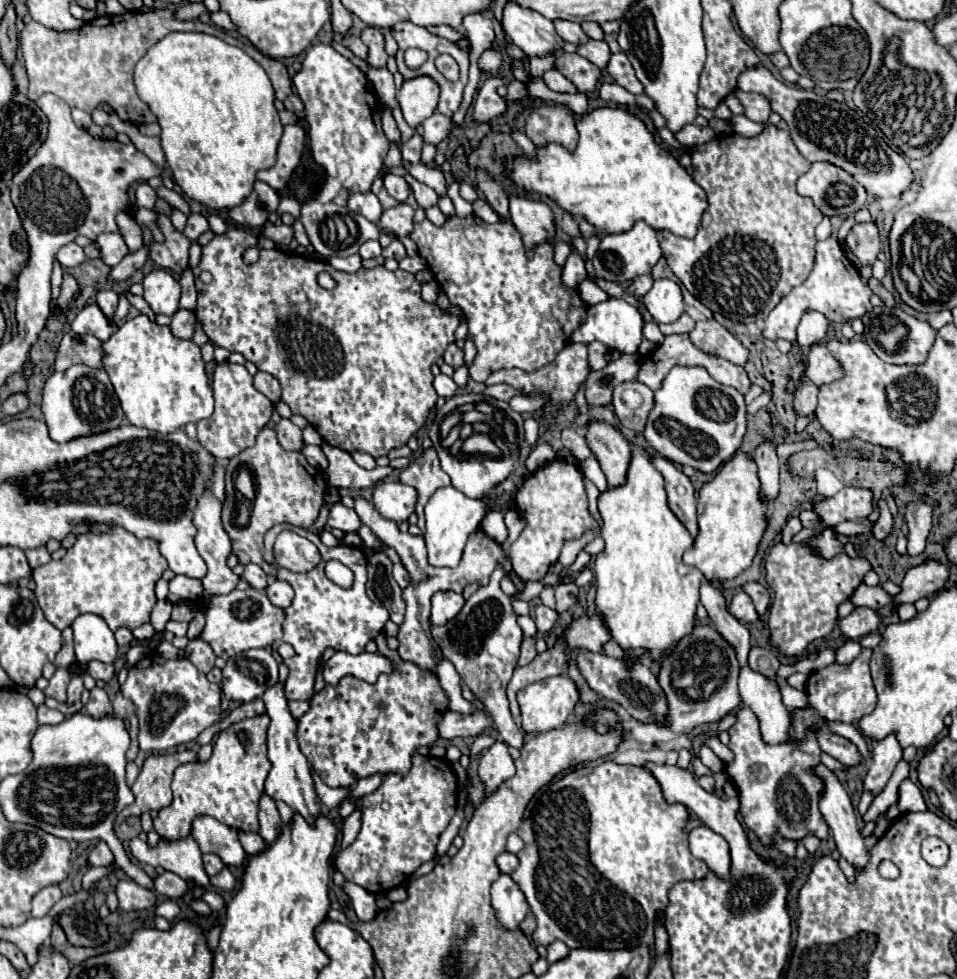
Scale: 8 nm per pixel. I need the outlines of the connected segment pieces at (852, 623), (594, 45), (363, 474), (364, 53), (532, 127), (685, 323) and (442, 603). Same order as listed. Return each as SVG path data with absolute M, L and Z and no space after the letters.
M854 608L848 618L838 620L842 634L850 640L858 640L870 632L876 632L882 624L882 614L874 608Z
M588 40L584 46L578 46L578 54L596 64L598 68L604 68L610 58L610 48L604 40Z
M322 444L322 450L326 454L326 458L330 460L330 466L326 470L328 474L328 484L332 484L334 488L352 488L352 490L364 490L364 488L372 488L374 484L378 484L382 478L386 478L388 474L394 472L392 466L380 468L376 466L374 470L364 470L360 468L352 456L340 448L334 448L330 444Z
M348 34L348 36L344 36L342 38L342 46L346 46L354 56L358 56L360 60L368 60L368 46L360 40L360 36L352 36L352 34Z
M566 106L536 108L526 120L526 136L536 146L544 146L546 142L560 142L568 150L574 150L578 142L574 118Z
M682 314L674 324L660 324L660 332L662 334L682 334L682 332L690 332L694 328L694 320L688 314Z
M452 590L446 592L436 592L432 596L432 624L440 626L446 624L448 620L452 620L464 606L464 596Z

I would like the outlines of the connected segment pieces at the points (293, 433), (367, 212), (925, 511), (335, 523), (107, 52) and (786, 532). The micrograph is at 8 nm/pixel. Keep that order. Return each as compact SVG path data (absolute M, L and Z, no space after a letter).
M282 418L278 424L276 424L276 434L278 434L278 442L284 450L302 450L304 448L304 440L302 440L302 430L292 424L290 420Z
M364 192L364 194L350 194L348 198L348 208L356 214L362 214L364 218L368 218L370 222L378 222L380 214L382 214L382 204L378 202L374 192Z
M924 502L908 504L906 526L908 526L908 554L916 556L926 546L926 538L932 526L932 508Z
M336 504L332 510L330 510L330 516L328 516L328 524L326 528L338 528L342 532L360 532L360 518L358 514L352 510L352 508L346 508L344 504Z
M156 8L146 12L126 12L120 16L98 16L86 22L78 30L56 32L38 22L30 22L20 32L20 48L24 56L24 66L28 70L28 98L36 100L44 92L60 96L68 106L92 112L98 104L108 104L124 122L130 124L150 124L156 116L140 100L132 80L136 62L146 54L150 46L162 40L170 32L204 32L212 34L228 44L234 44L234 36L224 30L204 24L198 18L178 20L174 10Z
M791 516L787 520L786 528L782 530L782 542L784 542L784 544L790 542L790 538L792 538L796 532L800 532L800 530L802 530L802 524L799 517Z

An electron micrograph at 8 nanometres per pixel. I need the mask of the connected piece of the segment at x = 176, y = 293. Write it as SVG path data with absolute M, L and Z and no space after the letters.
M152 270L144 280L144 300L154 312L172 316L180 308L180 284L168 270Z

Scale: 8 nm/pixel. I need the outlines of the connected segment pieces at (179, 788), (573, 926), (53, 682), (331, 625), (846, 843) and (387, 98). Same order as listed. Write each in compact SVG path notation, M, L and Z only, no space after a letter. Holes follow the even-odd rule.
M266 714L240 720L218 734L210 760L178 766L172 778L174 800L170 806L158 812L158 816L154 818L154 830L168 840L184 838L186 834L190 834L192 820L196 816L208 814L234 830L256 832L258 800L264 794L264 780L268 776L268 770L272 768L272 762L268 762L266 730Z
M606 760L598 764L596 768L580 768L564 774L562 778L550 782L538 796L536 796L536 808L530 808L528 818L522 822L518 828L518 836L524 840L524 848L518 852L520 866L512 872L514 882L522 888L526 894L530 910L536 914L538 926L532 934L534 944L550 946L554 940L562 940L568 948L606 948L606 950L616 950L616 948L632 948L638 944L648 944L650 948L654 946L654 916L656 910L668 906L668 892L670 888L680 882L680 880L698 880L704 878L708 872L708 866L694 858L690 848L688 848L688 836L684 834L684 824L688 820L688 810L682 804L668 804L662 796L662 788L658 780L652 776L650 770L642 770L642 766L628 766L628 764L616 764L612 760Z
M58 668L58 670L54 672L54 676L50 678L44 694L46 694L46 696L52 696L52 698L58 700L58 702L66 702L66 686L68 686L70 678L72 678L72 676L70 676L70 672L68 672L66 668Z
M276 524L272 530L268 530L266 538L264 538L264 560L274 564L274 542L276 542L276 534L282 530L292 530L300 536L306 536L310 542L316 544L316 548L322 554L320 564L310 570L310 572L290 572L286 568L278 568L278 578L290 582L290 586L294 588L296 596L292 600L292 604L286 608L286 620L284 620L284 634L280 640L276 640L272 644L272 652L274 658L278 662L286 662L286 666L290 668L288 680L286 680L286 688L284 692L288 694L288 700L306 700L314 694L314 678L316 678L316 664L318 658L322 656L322 652L326 648L334 648L334 650L346 650L348 654L360 654L364 652L364 646L368 640L372 640L378 632L382 632L386 620L388 620L388 610L384 606L374 604L368 594L366 594L366 558L364 552L360 548L350 548L350 546L334 546L334 548L326 548L318 534L308 532L304 528L296 528L296 526L288 526L288 524ZM328 560L338 560L344 566L348 566L354 572L354 584L352 588L342 588L338 584L334 584L326 572L324 566ZM282 642L292 644L292 648L296 650L296 654L288 660L282 660L278 654L278 646Z
M824 764L816 766L814 770L816 774L820 774L820 778L824 778L824 784L826 784L826 790L822 794L822 800L820 800L820 812L826 820L826 824L832 828L832 834L834 834L834 840L836 840L836 848L838 852L842 854L842 858L846 858L856 870L864 870L870 862L870 852L874 848L874 844L878 842L876 834L870 834L870 836L862 836L858 824L856 824L856 814L854 814L854 808L850 804L850 798L844 790L844 786L838 782L838 778L834 776L834 772L830 772Z
M368 64L366 70L370 88L374 90L374 94L378 96L378 100L386 106L398 108L398 100L396 100L396 88L394 88L394 78L390 74L388 68L376 68L372 64Z

